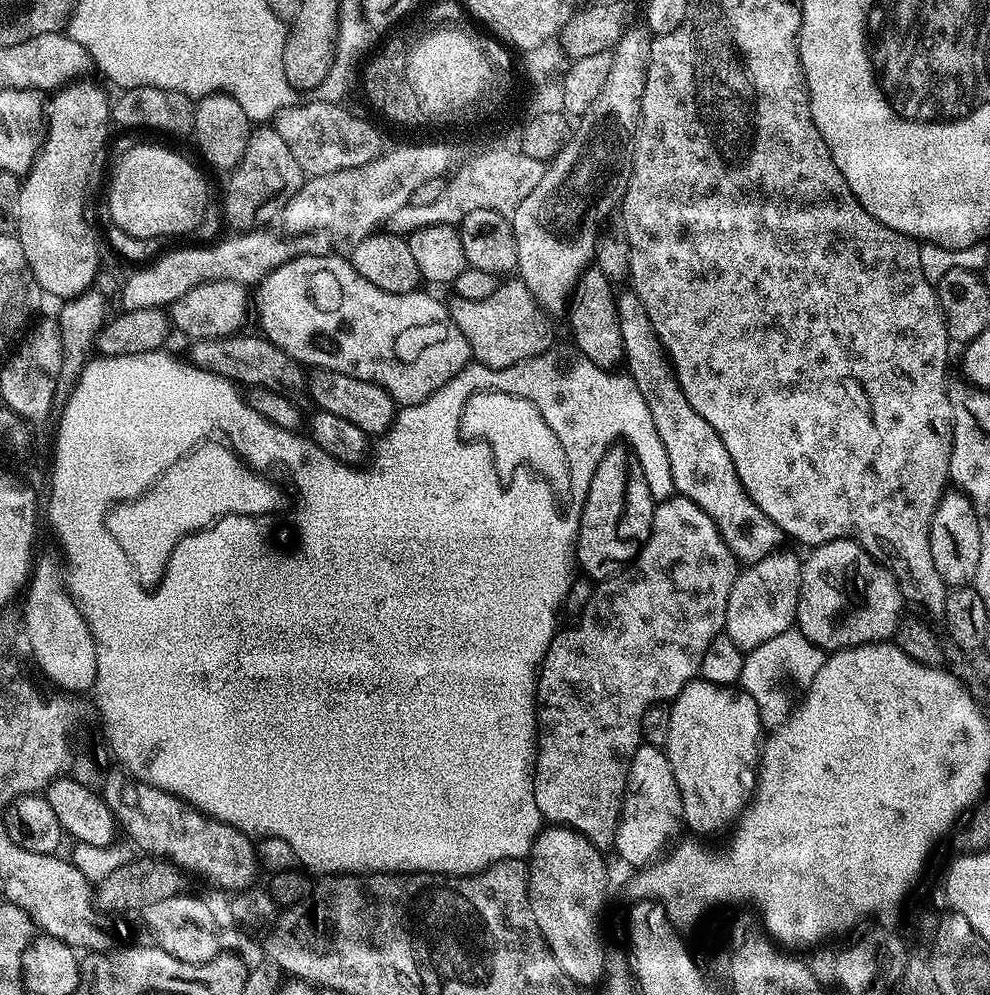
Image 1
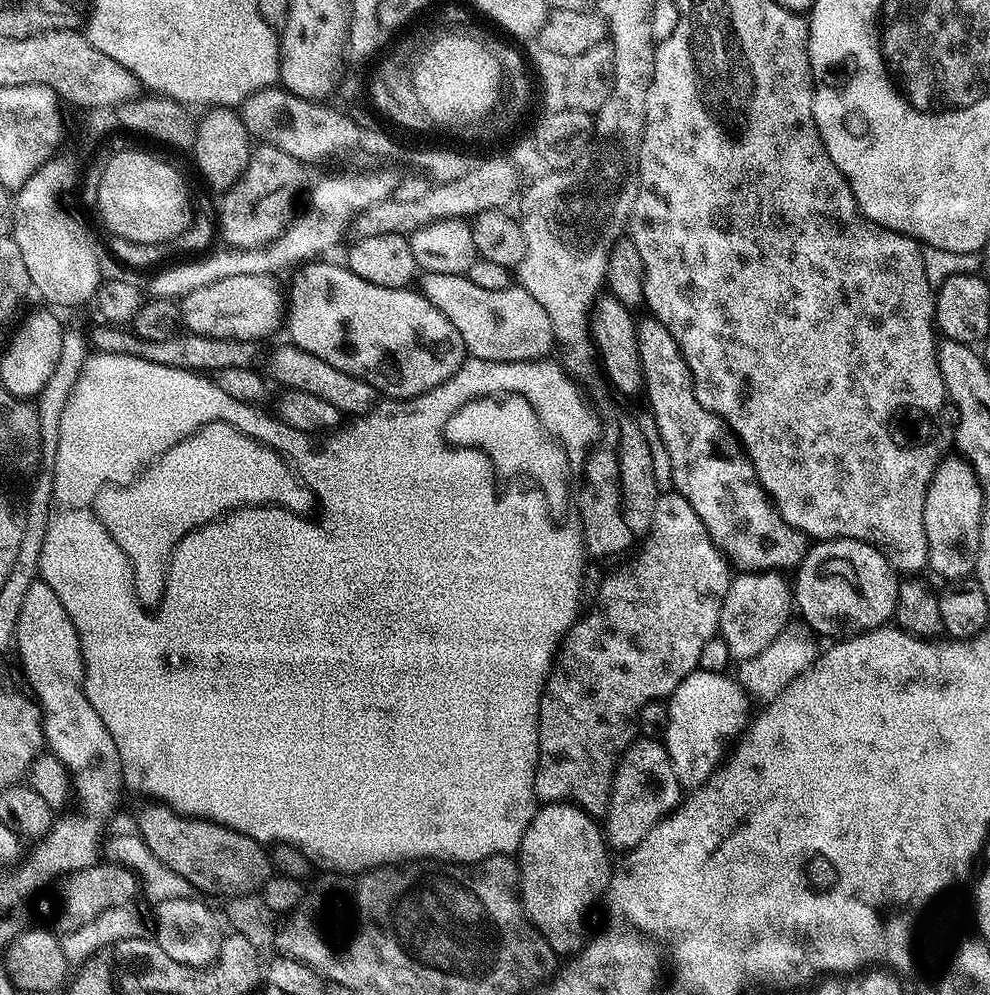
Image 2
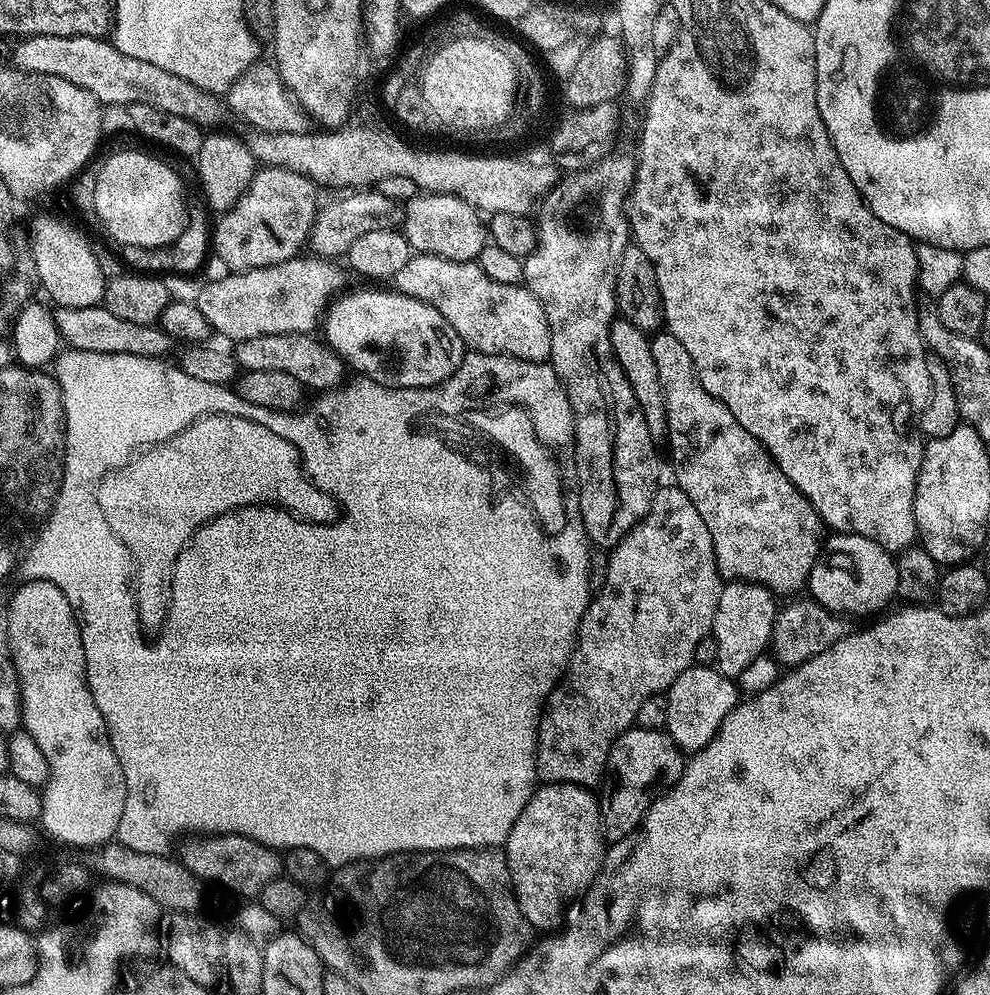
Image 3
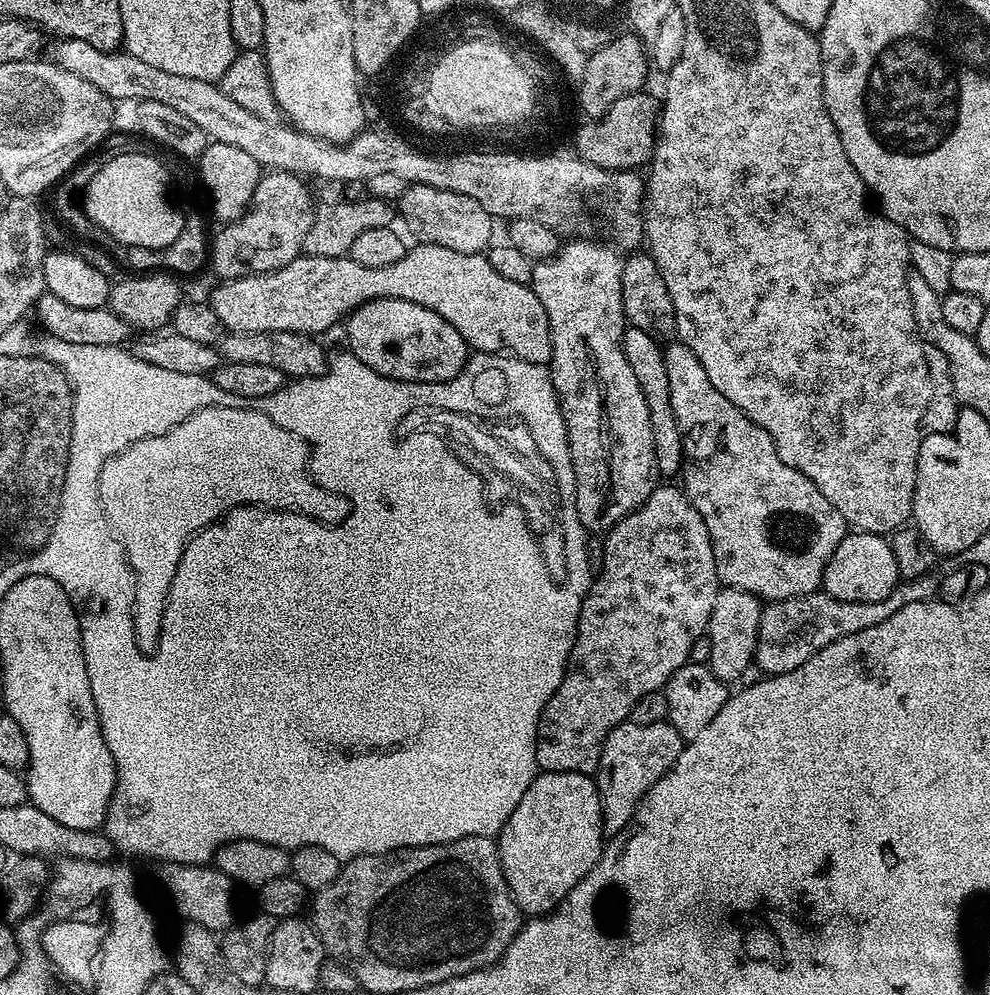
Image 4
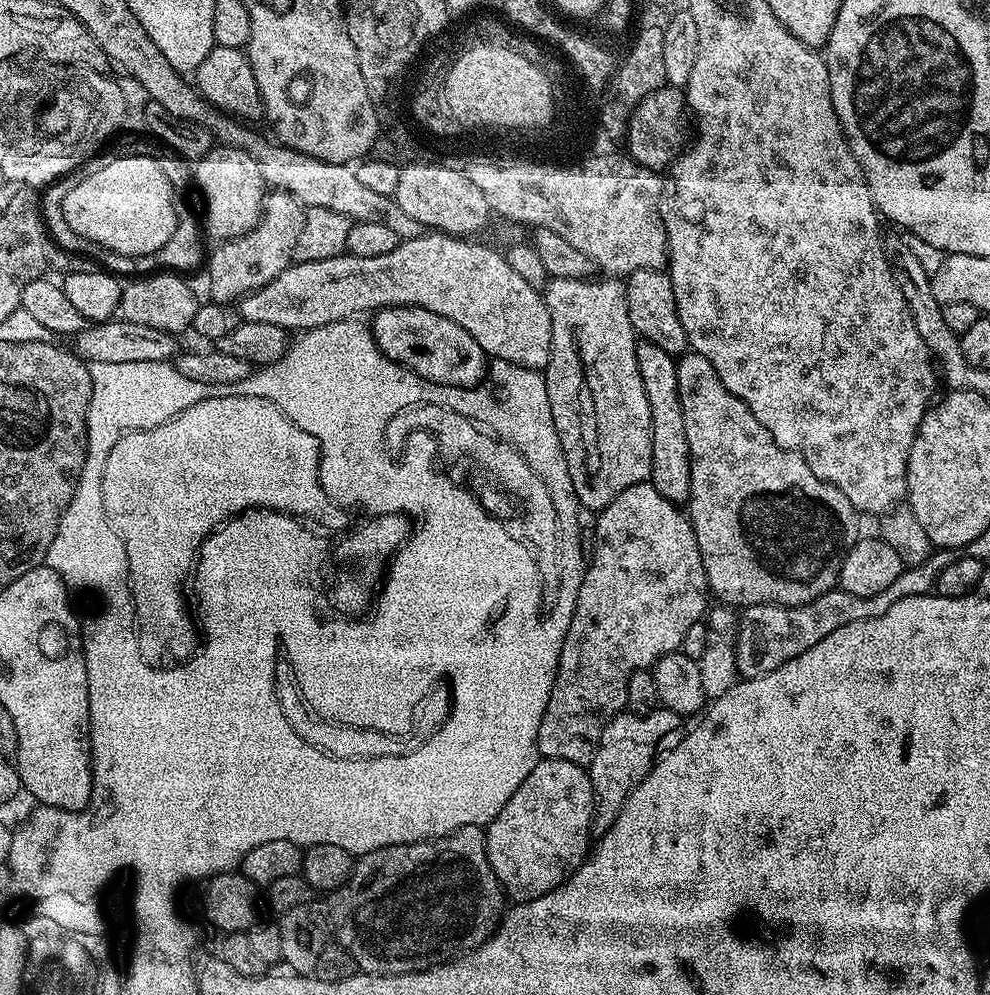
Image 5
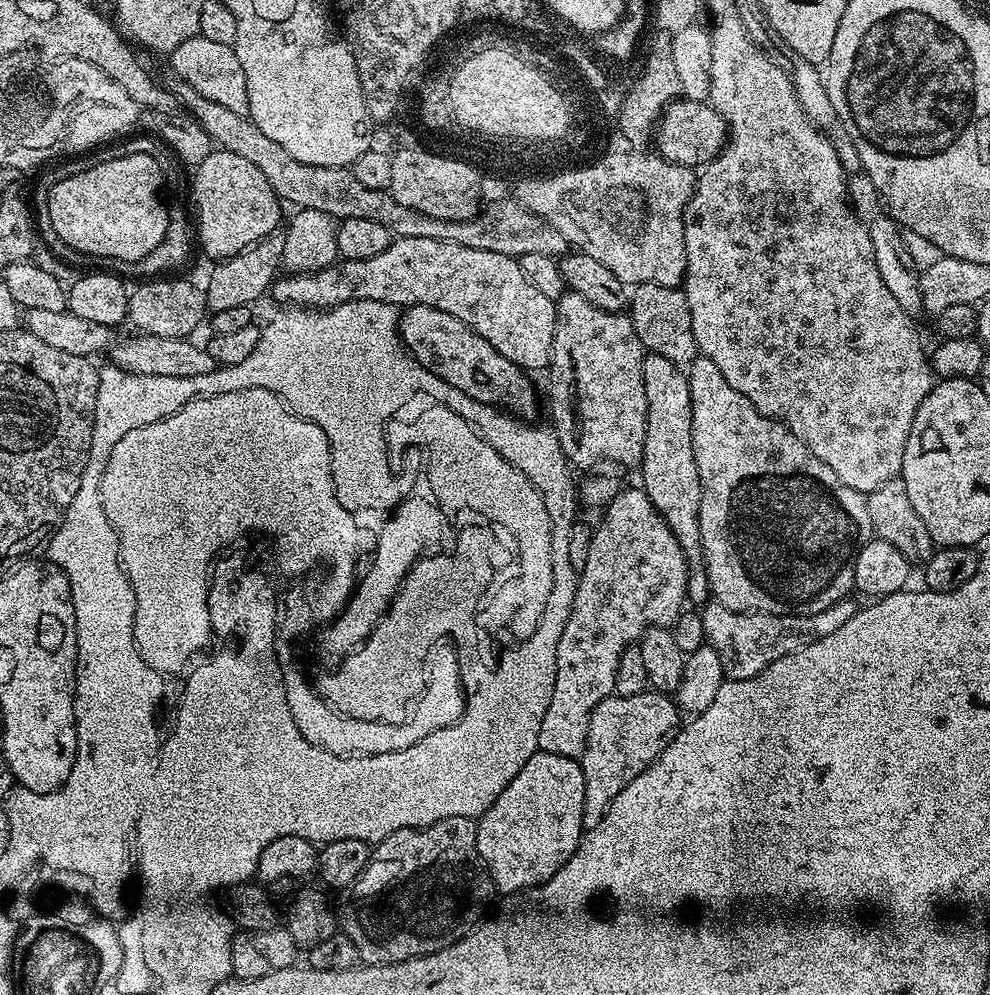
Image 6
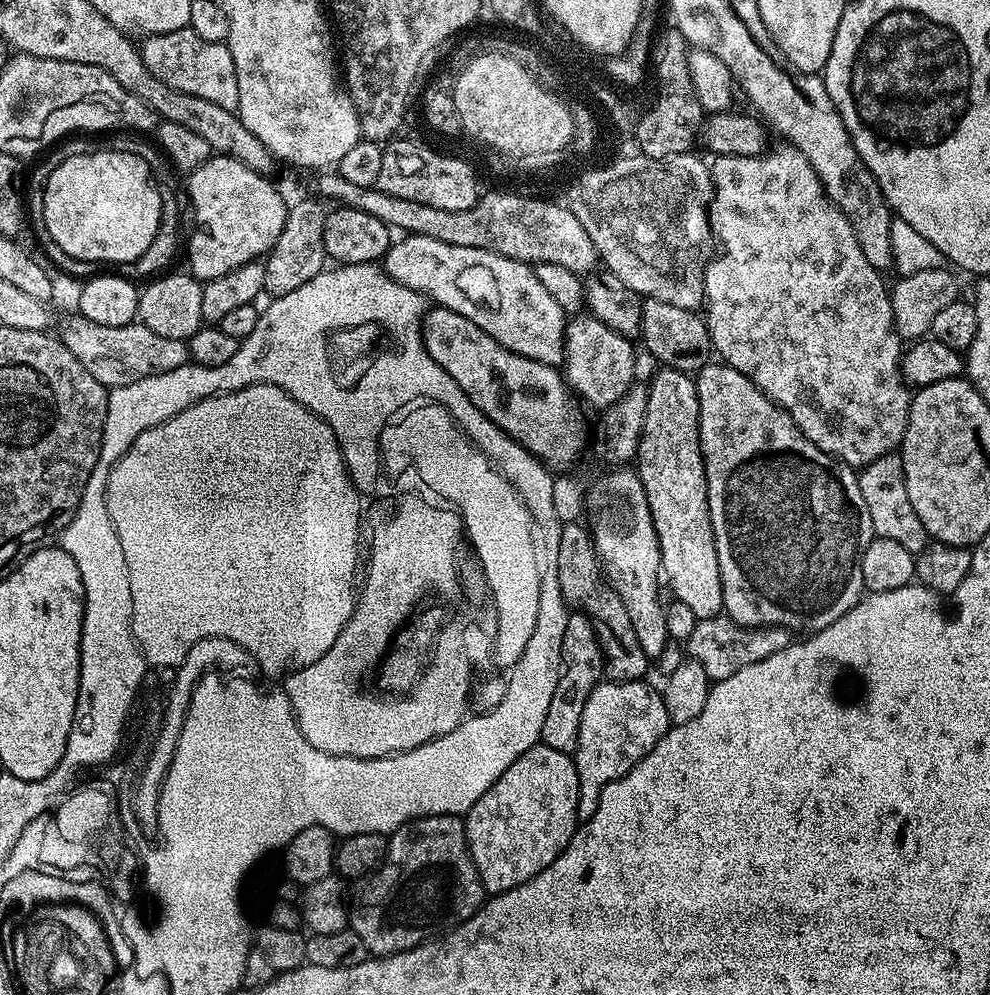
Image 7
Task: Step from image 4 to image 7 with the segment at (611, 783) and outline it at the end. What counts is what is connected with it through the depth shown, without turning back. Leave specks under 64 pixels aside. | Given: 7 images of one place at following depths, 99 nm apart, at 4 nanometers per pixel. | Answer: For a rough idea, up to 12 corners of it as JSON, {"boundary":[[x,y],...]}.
{"boundary":[[643,679],[601,682],[582,706],[577,821],[668,733]]}

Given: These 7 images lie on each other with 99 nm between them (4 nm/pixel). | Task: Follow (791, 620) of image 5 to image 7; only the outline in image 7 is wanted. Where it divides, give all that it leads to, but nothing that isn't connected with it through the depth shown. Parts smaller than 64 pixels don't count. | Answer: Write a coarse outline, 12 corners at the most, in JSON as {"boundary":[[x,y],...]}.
{"boundary":[[697,620],[687,655],[715,682],[786,650],[786,628]]}

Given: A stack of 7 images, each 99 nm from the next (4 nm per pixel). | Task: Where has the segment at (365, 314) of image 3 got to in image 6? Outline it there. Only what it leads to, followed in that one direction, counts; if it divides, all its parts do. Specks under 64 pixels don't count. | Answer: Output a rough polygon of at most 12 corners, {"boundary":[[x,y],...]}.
{"boundary":[[413,304],[400,343],[471,400],[535,417],[531,375],[466,322]]}

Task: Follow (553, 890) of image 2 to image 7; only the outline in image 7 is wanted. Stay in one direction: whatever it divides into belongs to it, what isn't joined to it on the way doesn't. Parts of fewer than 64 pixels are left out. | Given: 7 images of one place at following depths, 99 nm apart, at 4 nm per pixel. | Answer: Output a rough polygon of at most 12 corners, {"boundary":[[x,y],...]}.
{"boundary":[[526,750],[463,817],[485,893],[576,832],[575,759]]}

